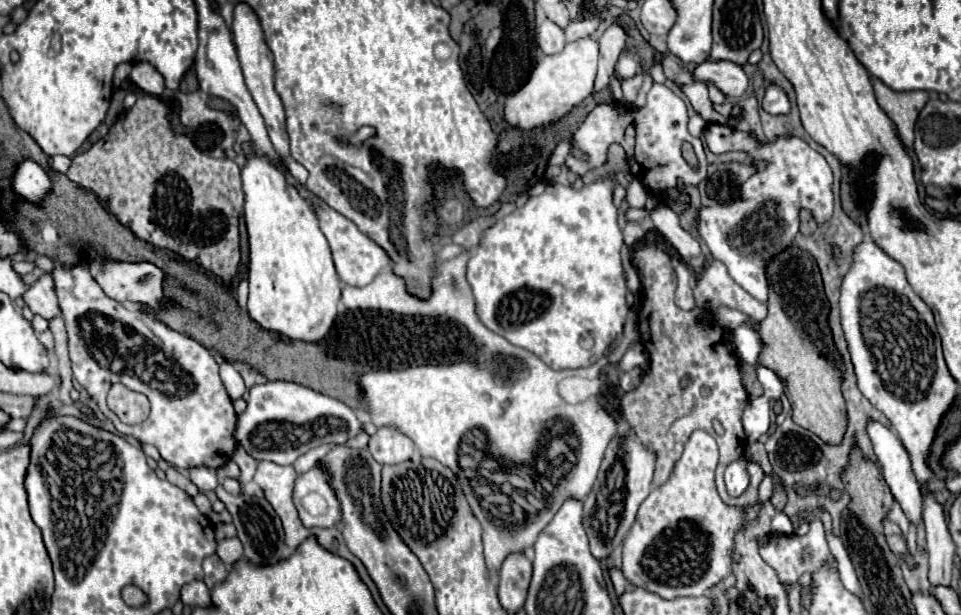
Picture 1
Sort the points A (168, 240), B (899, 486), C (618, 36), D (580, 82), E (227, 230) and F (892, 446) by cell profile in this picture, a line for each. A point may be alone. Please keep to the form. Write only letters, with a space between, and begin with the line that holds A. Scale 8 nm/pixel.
A E
B F
C
D

